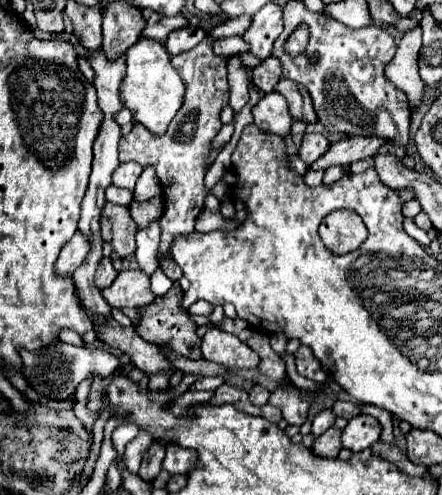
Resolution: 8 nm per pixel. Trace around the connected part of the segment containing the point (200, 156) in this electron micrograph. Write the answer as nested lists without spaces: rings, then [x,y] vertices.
[[[205,36],[203,42],[199,42],[195,48],[181,52],[171,58],[171,64],[179,72],[179,76],[185,80],[187,94],[181,110],[173,118],[169,130],[165,136],[151,136],[147,128],[141,124],[135,124],[133,130],[121,138],[119,142],[119,160],[121,162],[137,162],[139,166],[153,166],[157,172],[157,178],[163,186],[165,196],[165,212],[159,218],[161,224],[161,244],[157,254],[161,256],[161,268],[177,282],[183,274],[181,268],[165,256],[167,248],[171,246],[171,240],[179,232],[193,232],[195,218],[203,210],[203,202],[207,196],[207,188],[203,184],[205,178],[205,160],[209,156],[209,144],[221,130],[219,112],[229,102],[229,86],[227,86],[227,58],[213,54],[213,42],[209,36]]]

